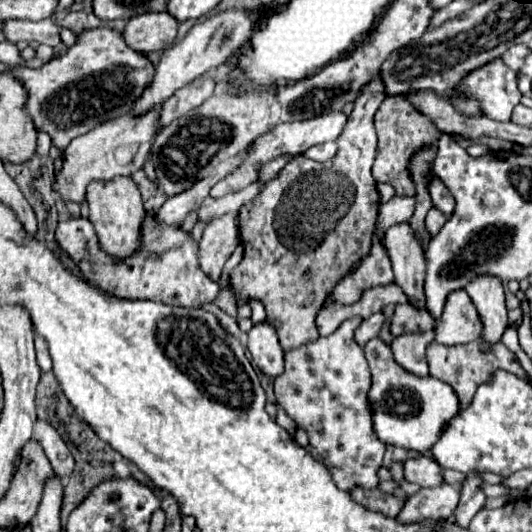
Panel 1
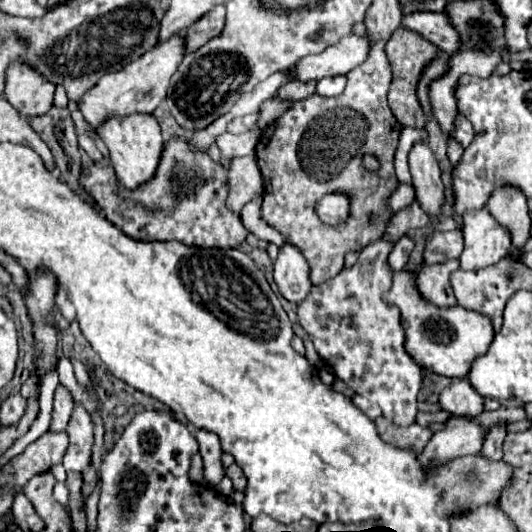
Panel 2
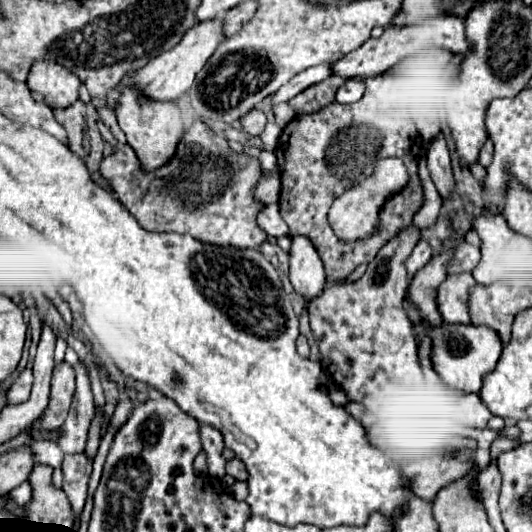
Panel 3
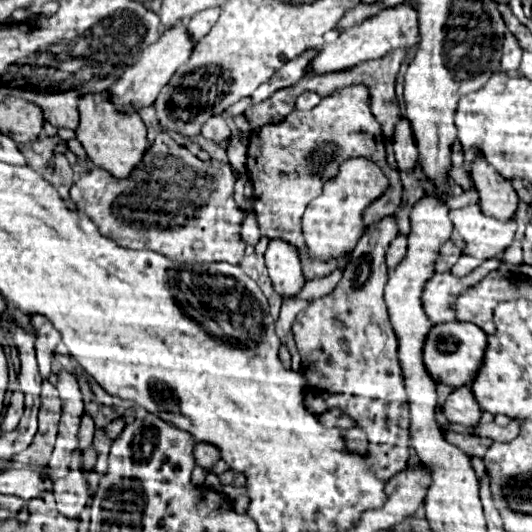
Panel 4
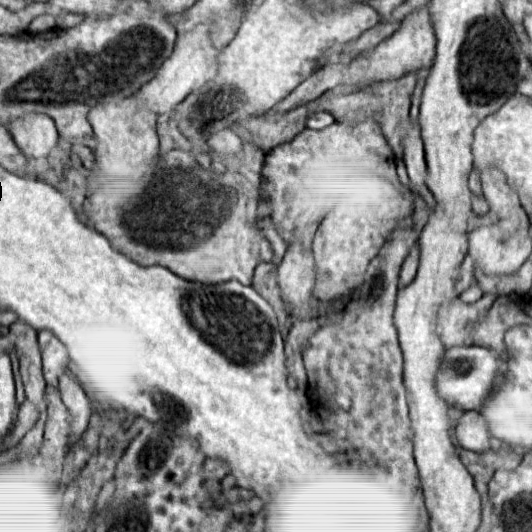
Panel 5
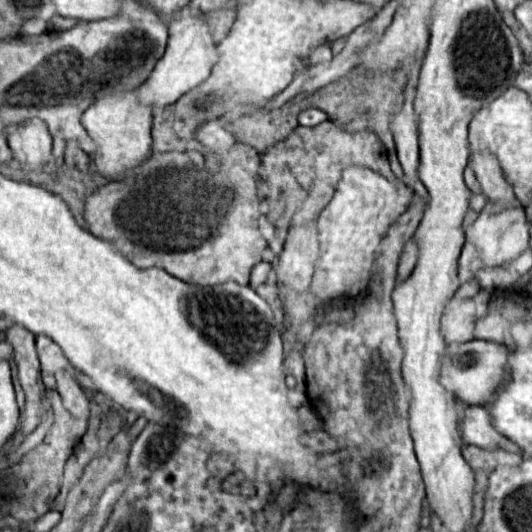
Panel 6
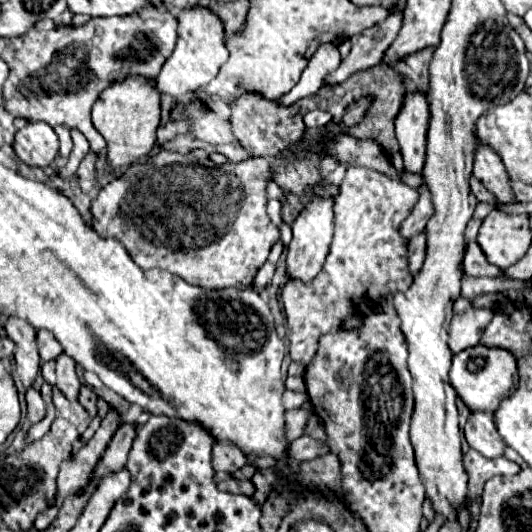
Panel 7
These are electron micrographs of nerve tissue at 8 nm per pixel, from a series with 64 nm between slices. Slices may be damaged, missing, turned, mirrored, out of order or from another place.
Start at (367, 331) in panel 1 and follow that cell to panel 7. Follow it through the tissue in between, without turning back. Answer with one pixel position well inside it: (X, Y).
(417, 249)

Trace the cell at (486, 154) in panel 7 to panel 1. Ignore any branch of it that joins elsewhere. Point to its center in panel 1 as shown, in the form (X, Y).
(488, 295)

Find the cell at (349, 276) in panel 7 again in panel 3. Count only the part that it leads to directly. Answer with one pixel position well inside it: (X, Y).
(356, 215)

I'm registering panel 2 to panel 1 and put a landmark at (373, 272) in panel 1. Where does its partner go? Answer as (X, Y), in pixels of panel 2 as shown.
(394, 202)

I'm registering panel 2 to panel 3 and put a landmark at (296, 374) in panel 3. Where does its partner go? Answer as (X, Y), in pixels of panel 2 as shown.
(291, 371)

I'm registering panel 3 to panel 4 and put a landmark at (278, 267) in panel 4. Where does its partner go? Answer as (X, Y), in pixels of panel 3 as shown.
(303, 257)

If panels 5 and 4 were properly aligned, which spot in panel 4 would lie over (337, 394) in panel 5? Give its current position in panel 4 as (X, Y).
(330, 373)

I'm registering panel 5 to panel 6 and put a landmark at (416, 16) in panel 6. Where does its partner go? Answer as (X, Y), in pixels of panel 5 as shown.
(425, 21)

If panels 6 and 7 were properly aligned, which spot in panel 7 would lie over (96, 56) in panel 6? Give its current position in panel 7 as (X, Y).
(104, 53)

